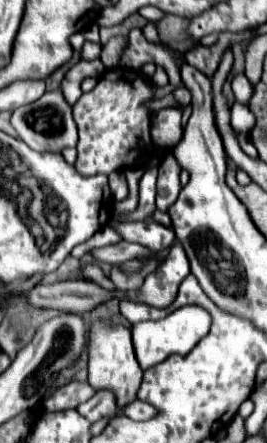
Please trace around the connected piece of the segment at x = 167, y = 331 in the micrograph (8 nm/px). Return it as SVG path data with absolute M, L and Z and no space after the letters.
M198 305L180 307L160 321L138 323L132 327L132 341L134 341L136 359L142 367L142 371L146 371L148 367L162 363L172 353L180 353L180 355L188 353L188 349L192 349L208 331L210 331L210 313Z

